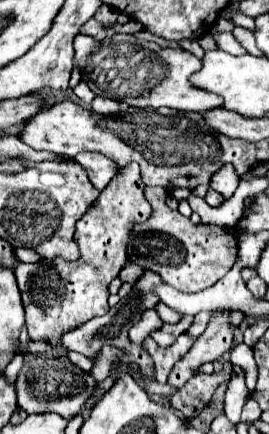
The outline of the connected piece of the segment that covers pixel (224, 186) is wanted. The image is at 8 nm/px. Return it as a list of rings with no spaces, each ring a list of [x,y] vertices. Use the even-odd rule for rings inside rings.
[[[225,164],[223,168],[219,168],[211,180],[209,180],[209,186],[217,192],[221,192],[225,198],[231,198],[233,192],[237,190],[239,186],[239,174],[235,172],[235,168],[231,164]]]

